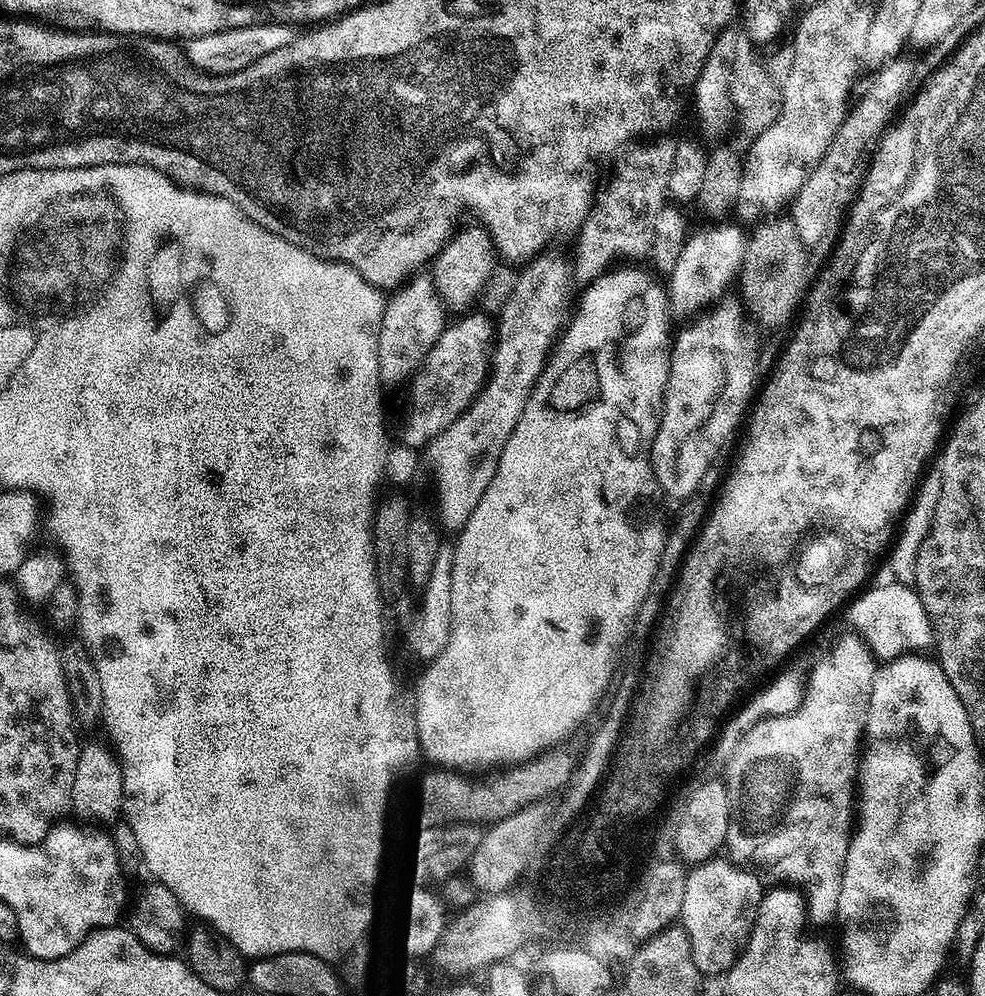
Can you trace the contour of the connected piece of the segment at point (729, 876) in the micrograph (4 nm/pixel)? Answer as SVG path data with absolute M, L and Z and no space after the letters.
M713 858L689 869L678 919L690 938L692 957L702 974L724 974L734 966L750 938L764 893L763 883L753 871L729 859L720 859Z

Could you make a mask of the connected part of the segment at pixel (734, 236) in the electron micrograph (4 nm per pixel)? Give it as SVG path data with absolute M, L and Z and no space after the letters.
M716 222L704 226L701 232L694 231L687 237L682 252L675 263L674 270L666 276L668 306L673 317L695 317L712 307L725 295L728 287L740 275L740 267L744 261L744 245L746 232L739 223Z

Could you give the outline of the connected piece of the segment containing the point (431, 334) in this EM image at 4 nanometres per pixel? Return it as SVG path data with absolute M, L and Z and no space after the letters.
M428 274L413 275L387 297L378 334L378 374L381 385L411 381L444 332L444 315L445 306Z

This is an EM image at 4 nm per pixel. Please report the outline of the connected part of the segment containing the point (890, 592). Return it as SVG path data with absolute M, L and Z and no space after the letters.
M895 582L887 583L880 584L869 592L861 591L847 605L849 618L858 628L856 630L864 642L871 648L873 656L880 662L915 653L923 649L920 648L923 644L933 643L932 627L915 587Z

